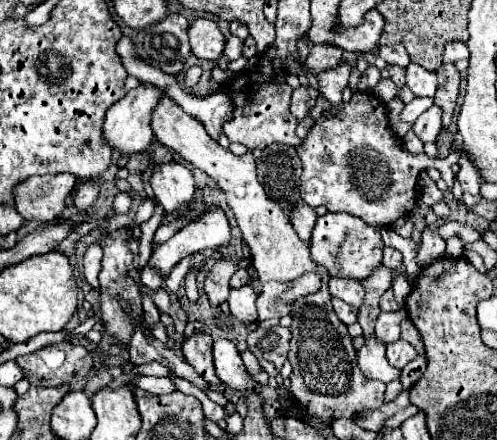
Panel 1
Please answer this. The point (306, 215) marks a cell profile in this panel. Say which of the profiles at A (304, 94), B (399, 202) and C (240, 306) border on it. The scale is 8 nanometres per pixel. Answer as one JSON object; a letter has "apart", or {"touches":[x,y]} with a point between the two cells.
{"A":"apart","B":{"touches":[307,203]},"C":"apart"}

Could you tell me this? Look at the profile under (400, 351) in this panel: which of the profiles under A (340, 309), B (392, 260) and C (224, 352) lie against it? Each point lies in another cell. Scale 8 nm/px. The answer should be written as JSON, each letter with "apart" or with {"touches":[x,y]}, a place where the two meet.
{"A":"apart","B":"apart","C":"apart"}

